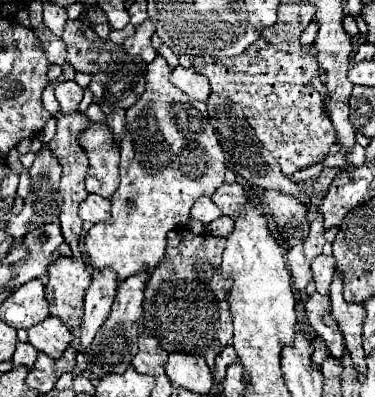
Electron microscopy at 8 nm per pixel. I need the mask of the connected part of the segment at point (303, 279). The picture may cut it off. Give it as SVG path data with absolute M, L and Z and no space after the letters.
M299 244L293 246L287 254L287 260L289 260L289 270L291 270L291 276L293 276L293 284L299 292L303 292L305 286L309 284L309 280L313 278L311 268L303 258L303 248Z

